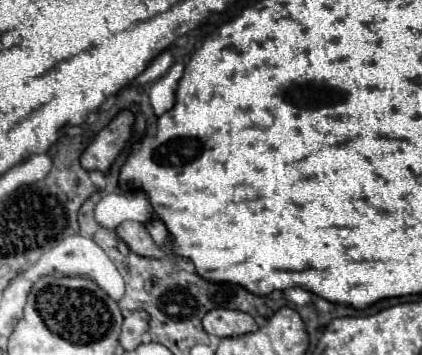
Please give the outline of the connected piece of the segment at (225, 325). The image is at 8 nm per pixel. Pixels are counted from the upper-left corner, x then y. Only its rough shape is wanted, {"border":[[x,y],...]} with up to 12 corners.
{"border":[[227,308],[209,310],[207,334],[231,338],[255,332],[253,316]]}

